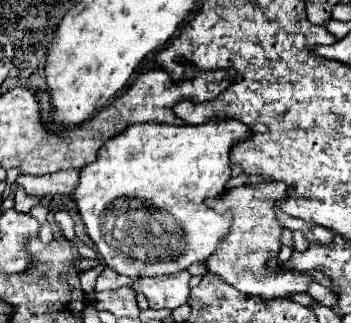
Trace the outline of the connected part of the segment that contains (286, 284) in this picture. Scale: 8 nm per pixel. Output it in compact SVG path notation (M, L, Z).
M258 183L258 185L242 185L236 189L224 191L222 197L206 199L206 205L216 213L232 213L232 227L230 231L220 239L214 255L210 255L204 265L206 271L212 275L222 277L226 283L236 287L242 293L260 295L264 299L276 299L276 297L288 297L290 293L306 291L308 283L312 281L310 275L298 275L294 277L278 277L276 273L268 273L266 261L280 253L280 231L282 225L274 217L274 201L286 197L286 185L284 183Z

